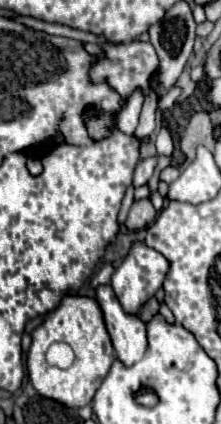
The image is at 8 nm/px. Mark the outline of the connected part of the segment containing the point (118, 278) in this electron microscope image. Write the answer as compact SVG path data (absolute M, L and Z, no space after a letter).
M136 242L110 280L122 308L126 308L126 312L138 312L162 286L168 266L170 264L166 264L166 258L160 252Z

